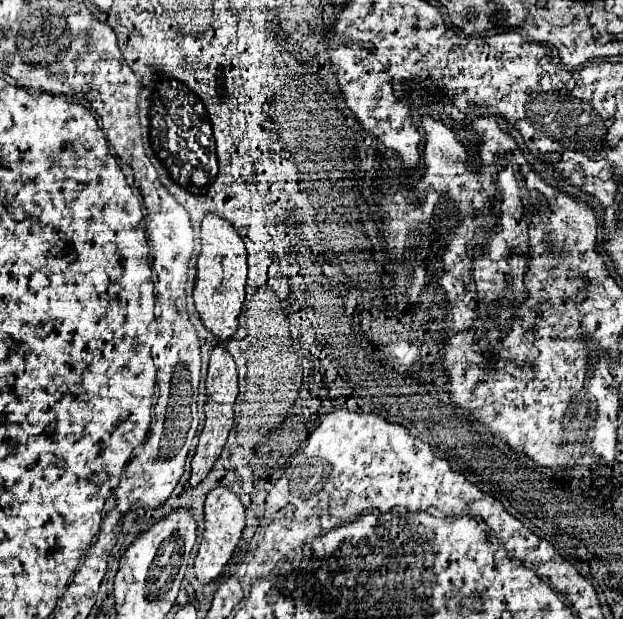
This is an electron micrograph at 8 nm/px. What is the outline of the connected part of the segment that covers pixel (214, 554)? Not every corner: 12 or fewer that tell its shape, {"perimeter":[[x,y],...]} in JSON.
{"perimeter":[[227,486],[205,500],[195,576],[221,574],[241,538],[245,506]]}

